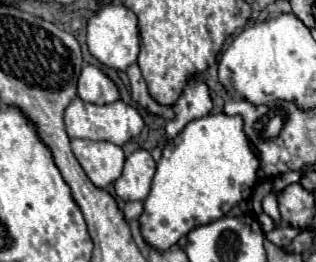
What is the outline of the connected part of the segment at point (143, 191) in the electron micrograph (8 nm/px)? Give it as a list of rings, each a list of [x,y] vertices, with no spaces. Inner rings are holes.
[[[134,150],[124,164],[124,172],[120,180],[116,180],[114,188],[118,198],[124,202],[130,200],[144,200],[150,192],[150,184],[156,172],[156,162],[152,160],[150,152],[146,150]]]

